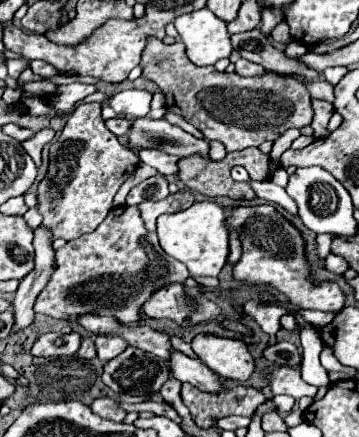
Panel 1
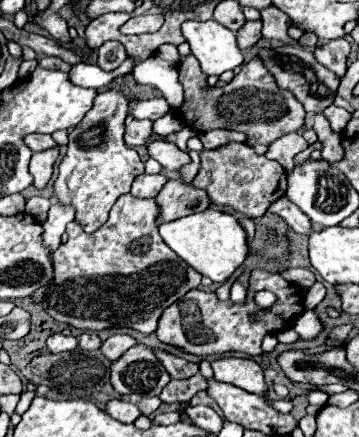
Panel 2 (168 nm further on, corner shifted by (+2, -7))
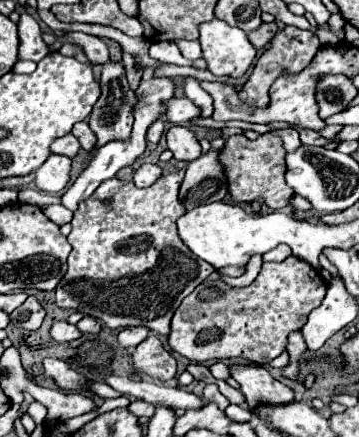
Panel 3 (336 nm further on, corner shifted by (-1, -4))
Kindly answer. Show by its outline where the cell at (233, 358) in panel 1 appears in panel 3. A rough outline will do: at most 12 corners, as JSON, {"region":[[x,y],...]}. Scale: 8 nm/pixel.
{"region":[[231,365],[249,409],[287,405],[295,393],[265,367]]}

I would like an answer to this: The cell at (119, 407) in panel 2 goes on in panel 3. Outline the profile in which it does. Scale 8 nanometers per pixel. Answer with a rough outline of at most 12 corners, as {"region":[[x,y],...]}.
{"region":[[133,401],[131,413],[137,417],[151,417],[155,407],[147,401]]}

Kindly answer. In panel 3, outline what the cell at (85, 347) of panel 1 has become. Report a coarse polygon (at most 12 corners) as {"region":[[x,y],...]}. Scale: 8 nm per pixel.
{"region":[[89,315],[77,323],[81,333],[99,333],[101,323]]}

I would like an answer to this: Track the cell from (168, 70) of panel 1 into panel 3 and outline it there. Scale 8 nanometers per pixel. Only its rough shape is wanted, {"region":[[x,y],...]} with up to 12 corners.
{"region":[[285,25],[257,59],[239,97],[267,105],[283,69],[299,73],[321,43],[315,33]]}

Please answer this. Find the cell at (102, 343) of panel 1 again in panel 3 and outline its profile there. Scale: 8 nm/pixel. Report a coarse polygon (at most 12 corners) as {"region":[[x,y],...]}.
{"region":[[127,327],[119,333],[119,343],[127,349],[137,347],[149,329]]}

